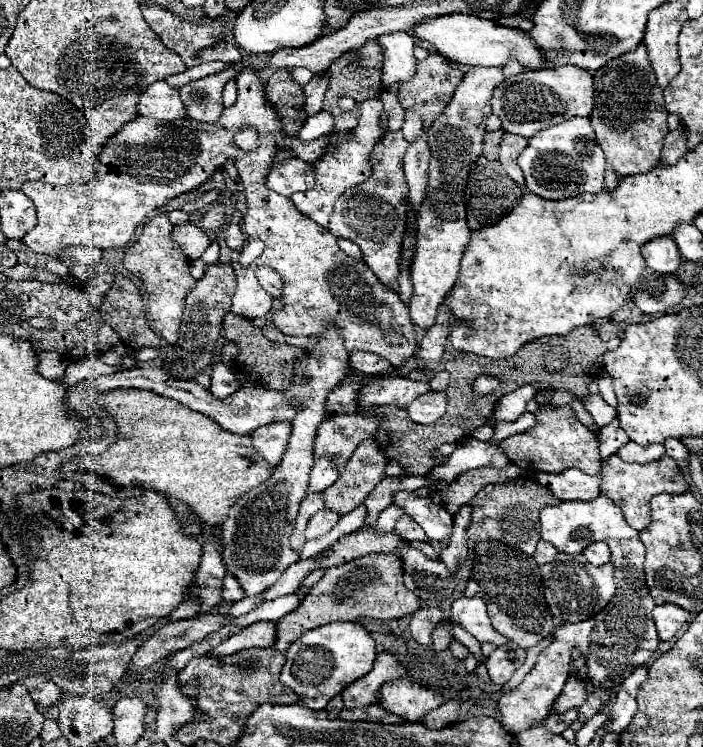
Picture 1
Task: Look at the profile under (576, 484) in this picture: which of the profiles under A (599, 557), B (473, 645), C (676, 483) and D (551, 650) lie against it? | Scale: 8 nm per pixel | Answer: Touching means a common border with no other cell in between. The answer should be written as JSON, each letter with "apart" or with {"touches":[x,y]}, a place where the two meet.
{"A":"apart","B":"apart","C":{"touches":[599,483]},"D":{"touches":[580,500]}}

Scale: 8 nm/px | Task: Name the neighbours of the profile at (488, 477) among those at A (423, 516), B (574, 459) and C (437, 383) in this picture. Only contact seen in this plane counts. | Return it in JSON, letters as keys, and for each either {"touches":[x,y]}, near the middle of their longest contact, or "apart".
{"A":{"touches":[445,508]},"B":{"touches":[519,466]},"C":"apart"}

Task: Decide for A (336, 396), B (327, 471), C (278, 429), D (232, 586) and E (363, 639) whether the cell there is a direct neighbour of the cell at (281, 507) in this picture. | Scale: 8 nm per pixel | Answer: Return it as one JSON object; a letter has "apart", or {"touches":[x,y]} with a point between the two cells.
{"A":{"touches":[327,396]},"B":{"touches":[308,477]},"C":{"touches":[286,446]},"D":{"touches":[238,581]},"E":"apart"}

